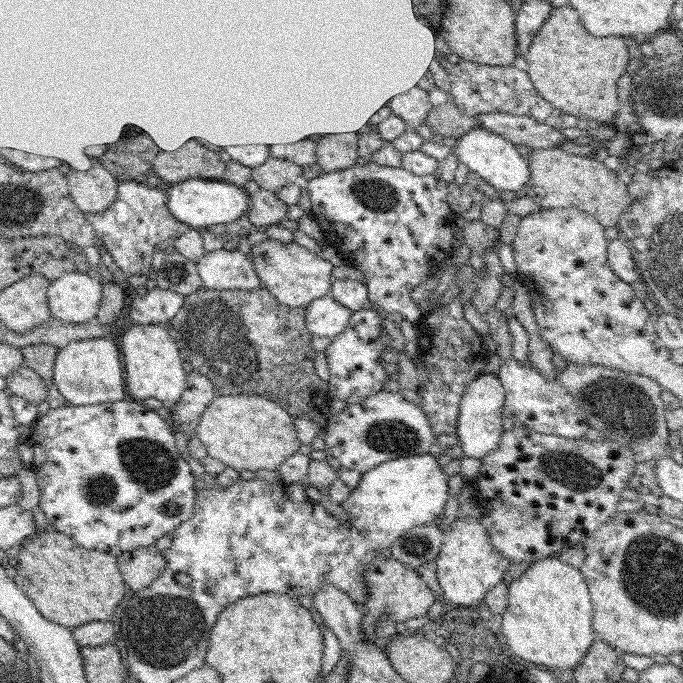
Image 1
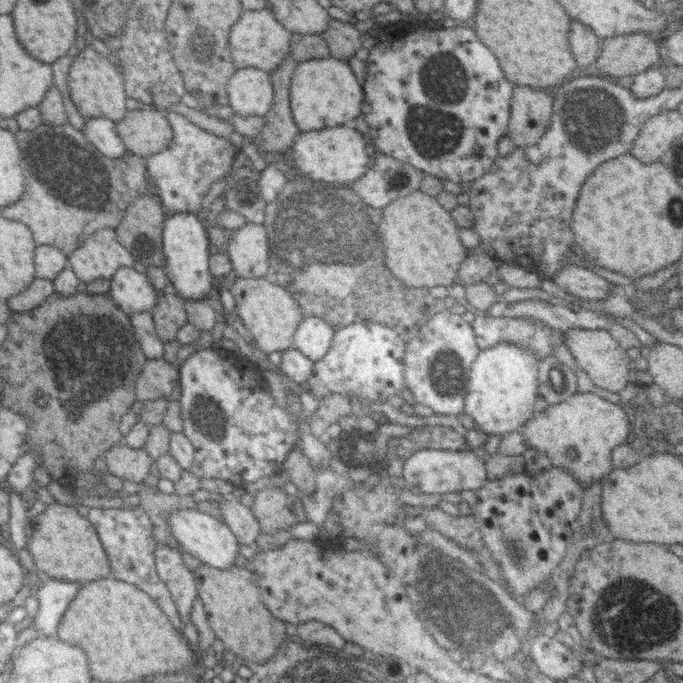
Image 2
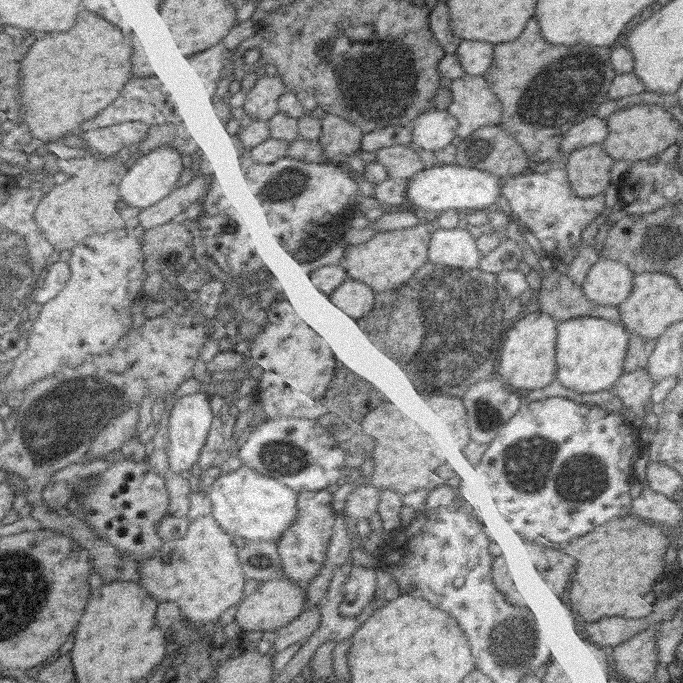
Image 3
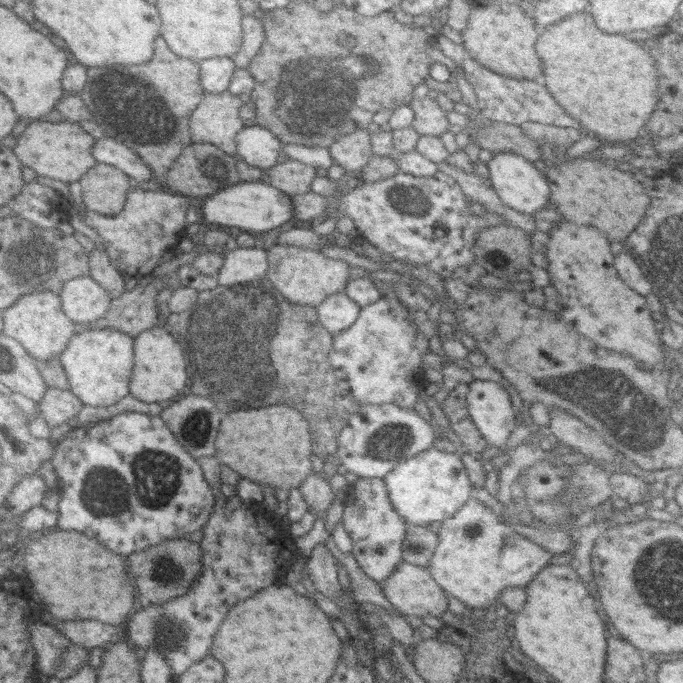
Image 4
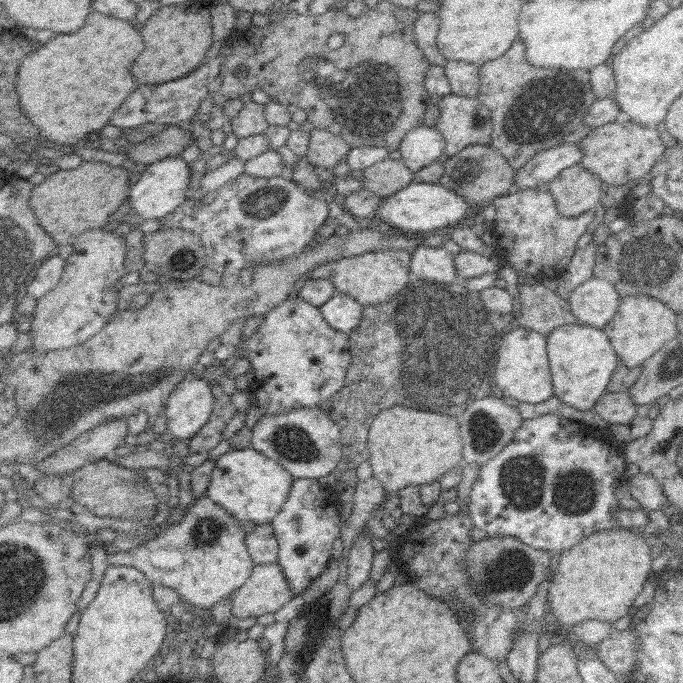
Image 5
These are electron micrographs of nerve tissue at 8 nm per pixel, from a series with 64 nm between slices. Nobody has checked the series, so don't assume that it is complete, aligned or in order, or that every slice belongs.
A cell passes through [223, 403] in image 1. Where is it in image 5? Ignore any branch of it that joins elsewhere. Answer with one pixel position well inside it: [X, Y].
[410, 447]

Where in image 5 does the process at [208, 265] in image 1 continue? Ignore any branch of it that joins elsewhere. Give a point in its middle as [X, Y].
[436, 264]

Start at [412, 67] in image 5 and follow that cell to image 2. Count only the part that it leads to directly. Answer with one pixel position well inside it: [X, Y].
[79, 350]

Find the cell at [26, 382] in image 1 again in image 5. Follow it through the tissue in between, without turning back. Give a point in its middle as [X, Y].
[618, 408]

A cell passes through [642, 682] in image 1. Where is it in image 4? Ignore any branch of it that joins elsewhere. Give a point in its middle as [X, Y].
[677, 675]

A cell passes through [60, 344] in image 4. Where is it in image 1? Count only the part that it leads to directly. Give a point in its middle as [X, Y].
[24, 305]

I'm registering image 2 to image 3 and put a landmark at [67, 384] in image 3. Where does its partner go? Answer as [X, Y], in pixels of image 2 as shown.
[427, 610]

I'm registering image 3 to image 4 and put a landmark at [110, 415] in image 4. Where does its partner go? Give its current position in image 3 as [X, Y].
[574, 402]

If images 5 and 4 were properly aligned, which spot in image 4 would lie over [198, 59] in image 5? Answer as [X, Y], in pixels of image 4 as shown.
[484, 59]

